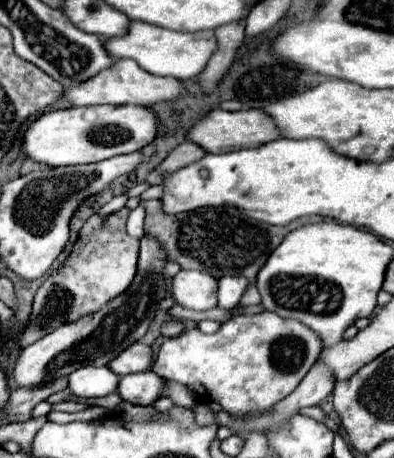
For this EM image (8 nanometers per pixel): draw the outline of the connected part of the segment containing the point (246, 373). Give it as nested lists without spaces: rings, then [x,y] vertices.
[[[262,311],[254,315],[234,315],[232,319],[224,321],[222,327],[212,335],[204,335],[198,329],[186,329],[176,339],[166,339],[158,351],[152,371],[156,371],[162,379],[172,379],[190,387],[198,397],[216,401],[224,411],[236,415],[246,411],[262,411],[290,395],[310,371],[320,351],[322,341],[310,327],[294,319],[278,317],[274,311]]]

